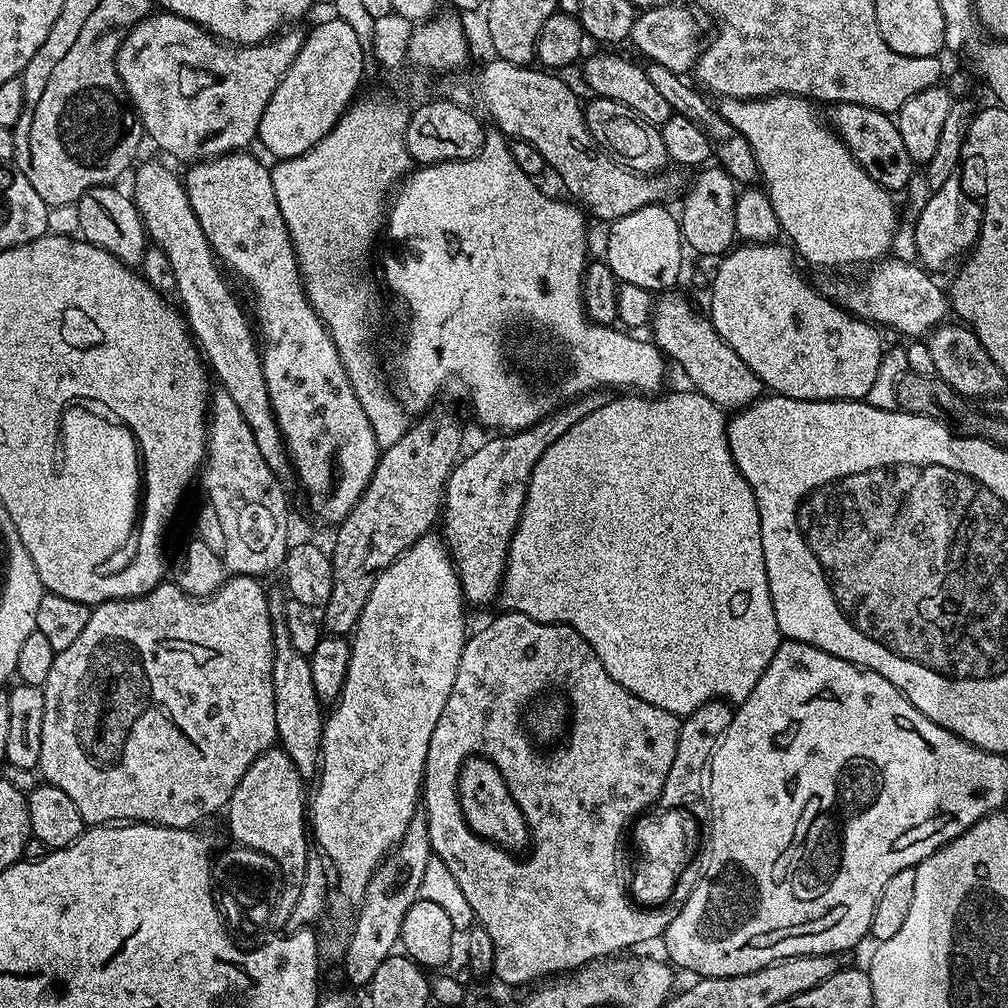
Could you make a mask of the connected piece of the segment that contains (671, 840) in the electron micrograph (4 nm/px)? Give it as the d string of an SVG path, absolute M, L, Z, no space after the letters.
M674 808L667 813L668 816L661 822L660 828L656 824L644 824L640 828L640 849L636 852L636 869L630 872L630 895L637 905L646 908L659 908L669 903L668 899L676 892L676 883L680 880L680 875L688 868L688 863L692 860L692 847L696 844L696 836L691 832L691 815L686 814L683 808Z

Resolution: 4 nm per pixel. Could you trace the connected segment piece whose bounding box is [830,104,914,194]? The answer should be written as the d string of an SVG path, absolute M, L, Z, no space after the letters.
M837 104L831 112L831 127L862 166L862 170L866 170L866 174L874 178L874 182L878 182L892 194L911 182L914 165L910 154L906 154L906 145L902 143L902 134L898 134L896 121L889 113L857 104Z

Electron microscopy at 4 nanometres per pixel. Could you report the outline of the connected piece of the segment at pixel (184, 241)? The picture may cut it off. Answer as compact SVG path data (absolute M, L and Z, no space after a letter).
M144 164L138 168L135 169L136 185L130 188L130 195L136 202L140 217L144 219L144 231L151 243L161 248L166 258L170 258L170 270L176 283L175 295L180 296L179 303L194 339L202 349L211 373L213 370L220 379L219 387L230 394L238 410L242 410L242 418L246 418L254 434L254 442L258 442L258 451L262 453L262 458L266 458L266 466L277 474L284 474L284 471L289 471L290 457L284 435L270 406L257 333L224 281L225 273L190 206L183 179L175 176L164 164Z

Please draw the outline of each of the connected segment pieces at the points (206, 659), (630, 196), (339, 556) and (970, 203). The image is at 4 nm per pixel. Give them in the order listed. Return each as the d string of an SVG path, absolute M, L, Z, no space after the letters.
M230 576L228 581L219 588L215 594L207 598L193 598L187 596L174 582L162 582L154 590L150 590L141 596L135 596L129 600L108 600L105 604L97 604L92 608L90 622L82 629L82 634L66 650L56 654L54 666L50 666L50 674L43 684L44 697L46 698L46 710L42 713L42 758L38 765L43 779L49 784L58 786L70 797L70 802L78 806L78 814L82 814L85 825L88 826L112 826L117 822L135 822L138 824L161 824L164 828L192 828L199 820L212 816L216 811L223 809L228 799L234 794L238 782L242 782L242 774L250 770L254 758L258 758L266 749L277 743L274 710L274 685L271 682L271 668L274 666L274 634L272 633L272 620L270 606L268 605L269 593L264 590L263 584L255 576Z
M497 58L488 61L490 61L489 64L472 80L472 88L476 91L476 100L480 103L479 111L481 113L488 112L489 118L508 135L508 138L525 140L530 142L530 146L537 148L538 154L542 154L545 165L551 171L553 168L560 175L565 190L569 192L567 195L577 205L583 206L589 213L592 211L600 220L613 222L640 207L667 201L667 175L634 172L630 168L621 166L611 155L605 154L603 151L587 152L584 149L585 137L583 135L581 135L582 137L572 136L572 108L579 109L582 100L572 93L572 88L566 81L556 77L559 75L548 70L541 70L536 66L512 65L510 62Z
M428 410L419 417L420 420L411 425L407 432L394 442L394 446L383 449L380 460L376 464L374 474L366 486L366 490L358 498L354 510L341 520L336 532L336 545L330 548L332 562L332 589L327 604L322 608L322 628L333 636L347 637L355 632L362 610L366 606L366 598L370 598L370 590L377 576L398 554L410 550L418 538L429 535L433 531L432 523L437 523L442 512L444 487L448 485L448 475L461 459L460 439L464 432L460 429L460 420L452 412L432 412Z
M959 175L946 178L943 186L931 193L928 201L916 216L916 252L919 263L933 274L939 274L947 264L955 265L976 246L980 237L980 224L984 221L984 210L979 199L971 200L964 193L964 184Z

